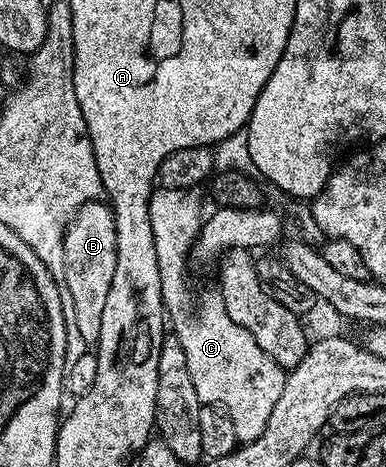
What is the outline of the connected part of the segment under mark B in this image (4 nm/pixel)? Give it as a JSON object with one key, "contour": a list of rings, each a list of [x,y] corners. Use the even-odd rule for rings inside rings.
{"contour":[[[106,201],[86,203],[79,209],[64,233],[64,257],[66,258],[66,281],[64,284],[68,303],[74,306],[72,327],[78,330],[86,345],[100,341],[100,324],[104,317],[104,305],[108,302],[108,291],[112,289],[112,277],[116,277],[118,250],[116,249],[116,221]]]}

